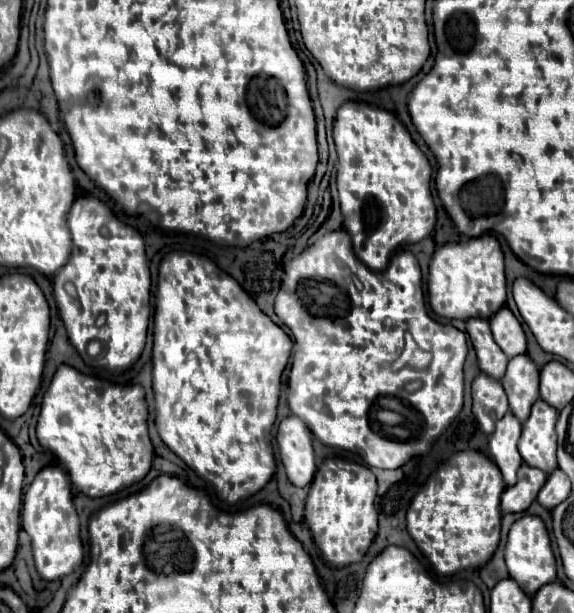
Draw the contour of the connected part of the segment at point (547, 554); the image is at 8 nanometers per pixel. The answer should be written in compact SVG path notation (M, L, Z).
M522 516L512 524L506 550L504 550L504 558L506 558L510 578L516 580L528 596L534 596L540 586L556 580L556 558L550 546L550 536L548 536L548 530L542 518L538 516Z

